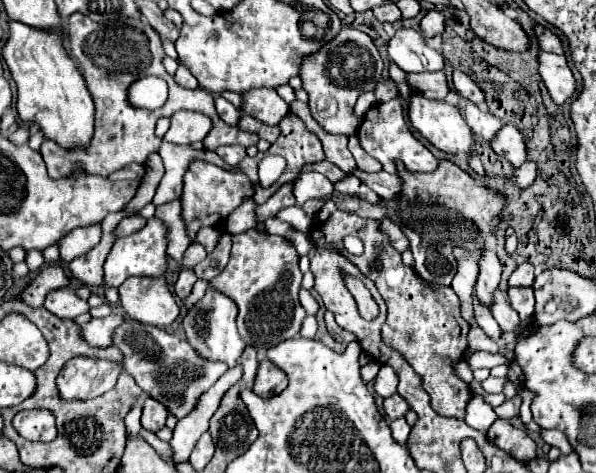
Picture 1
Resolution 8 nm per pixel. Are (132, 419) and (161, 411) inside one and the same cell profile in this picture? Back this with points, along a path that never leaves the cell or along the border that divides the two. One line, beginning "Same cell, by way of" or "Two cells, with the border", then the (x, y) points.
Two cells, with the border (141, 403), (142, 414), (140, 417), (140, 423), (142, 429)

